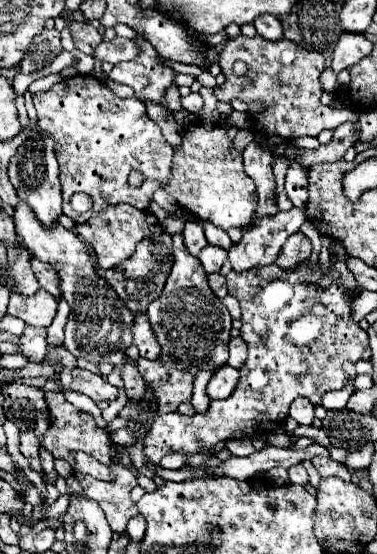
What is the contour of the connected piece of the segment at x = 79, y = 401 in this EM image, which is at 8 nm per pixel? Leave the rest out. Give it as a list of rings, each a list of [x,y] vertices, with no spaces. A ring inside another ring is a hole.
[[[60,384],[58,386],[60,391],[63,391],[63,394],[68,402],[76,406],[78,409],[88,412],[94,418],[98,426],[106,430],[106,422],[102,417],[102,411],[96,403],[94,403],[88,396],[80,392],[66,390],[65,388],[62,388]]]

